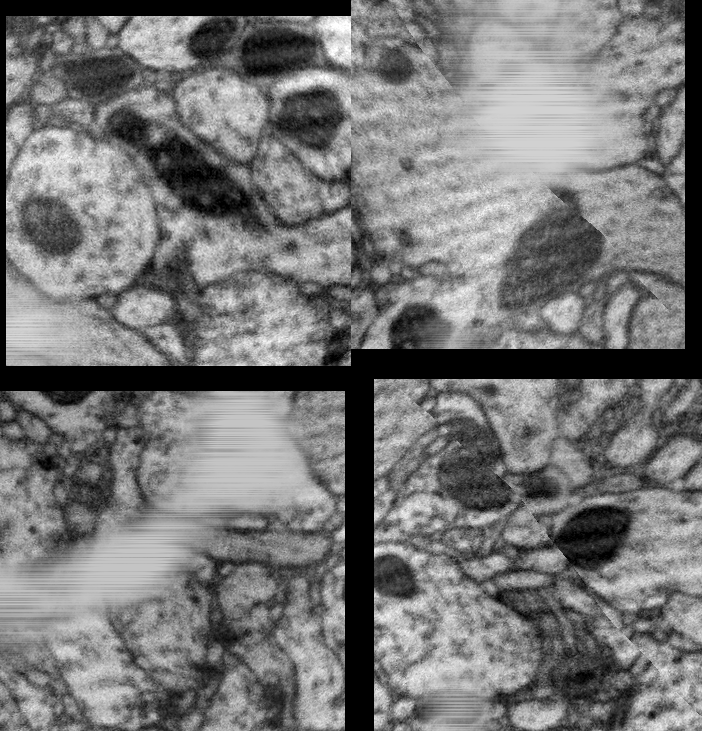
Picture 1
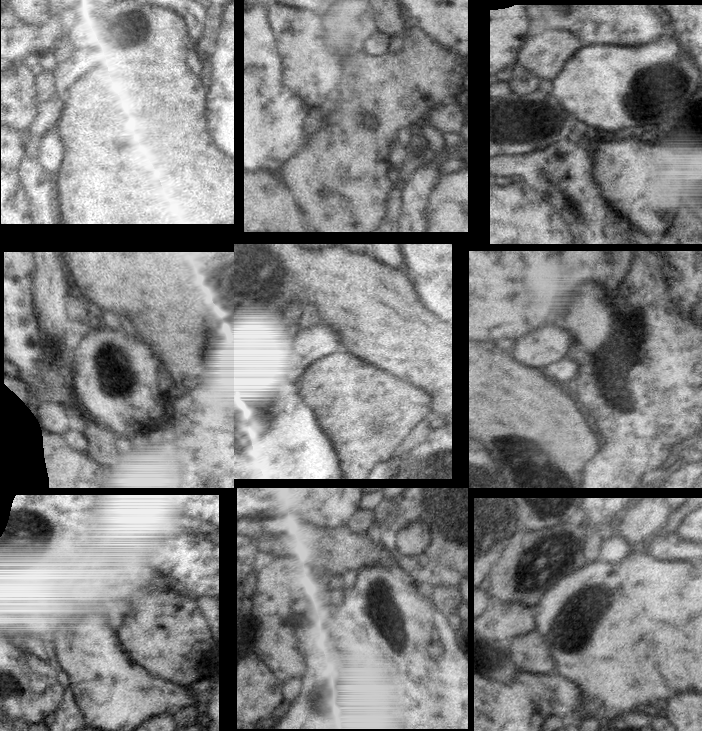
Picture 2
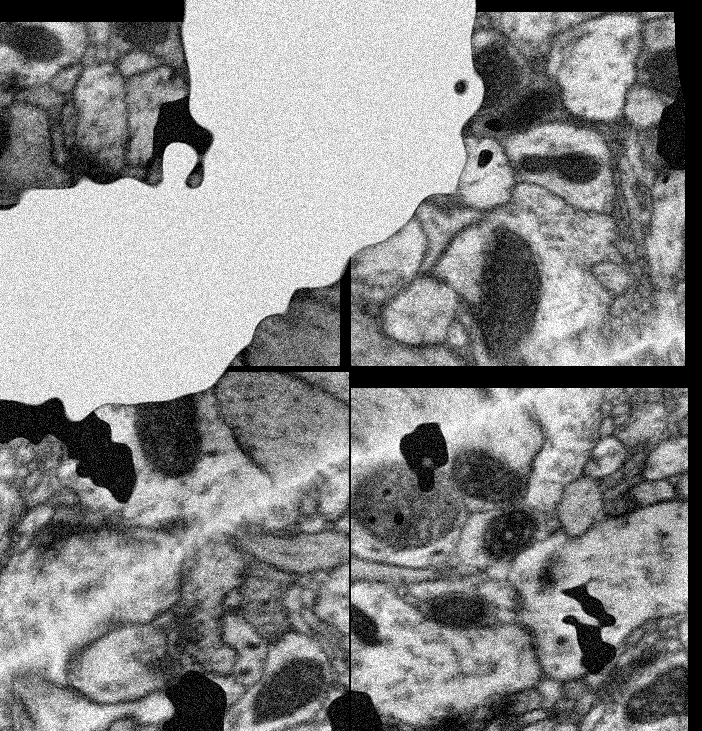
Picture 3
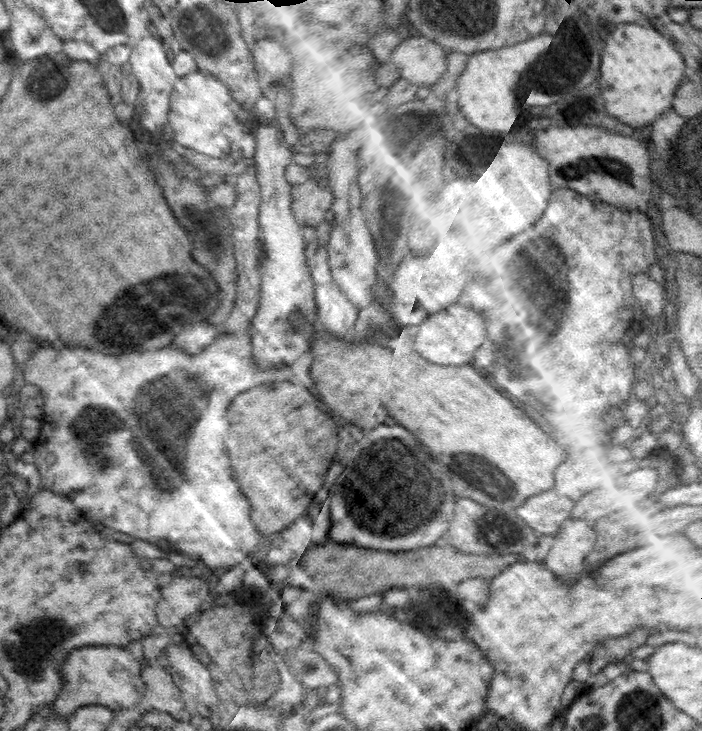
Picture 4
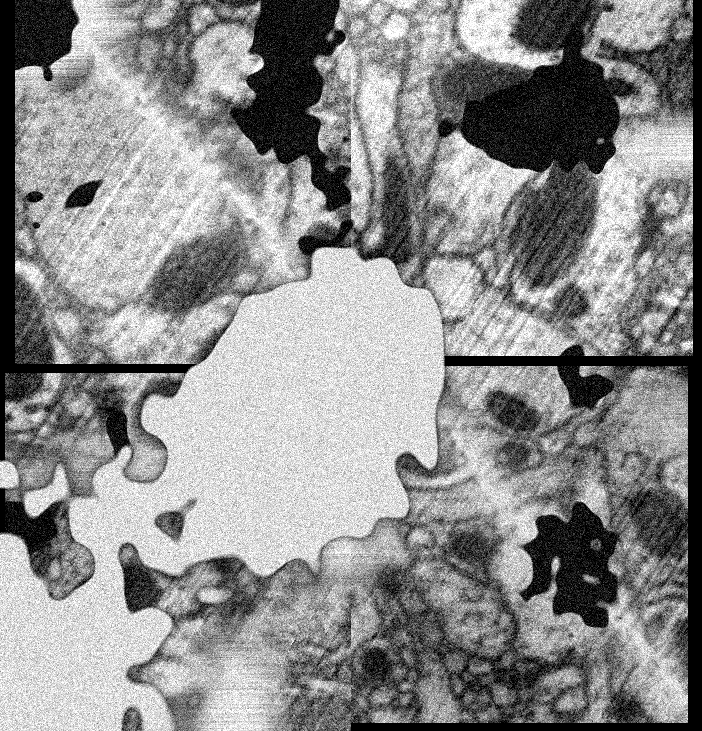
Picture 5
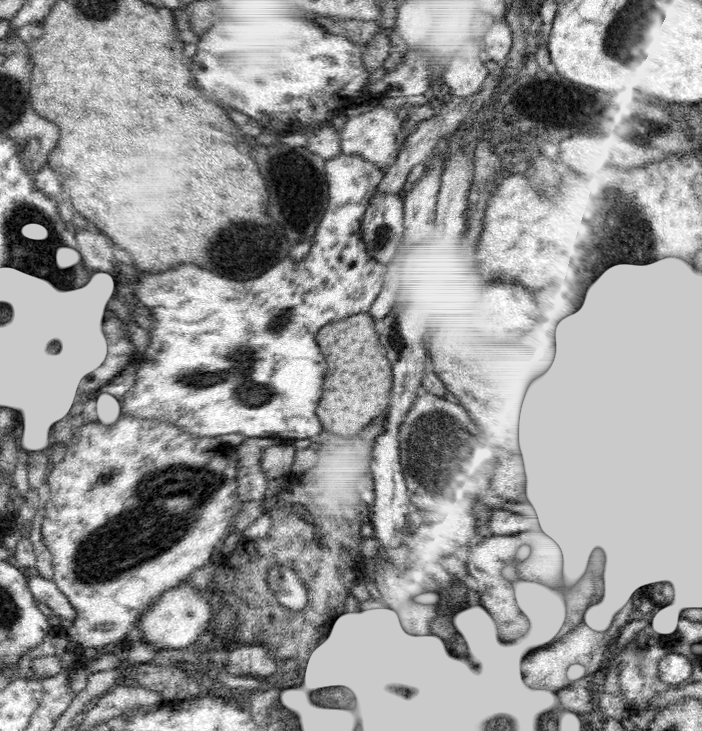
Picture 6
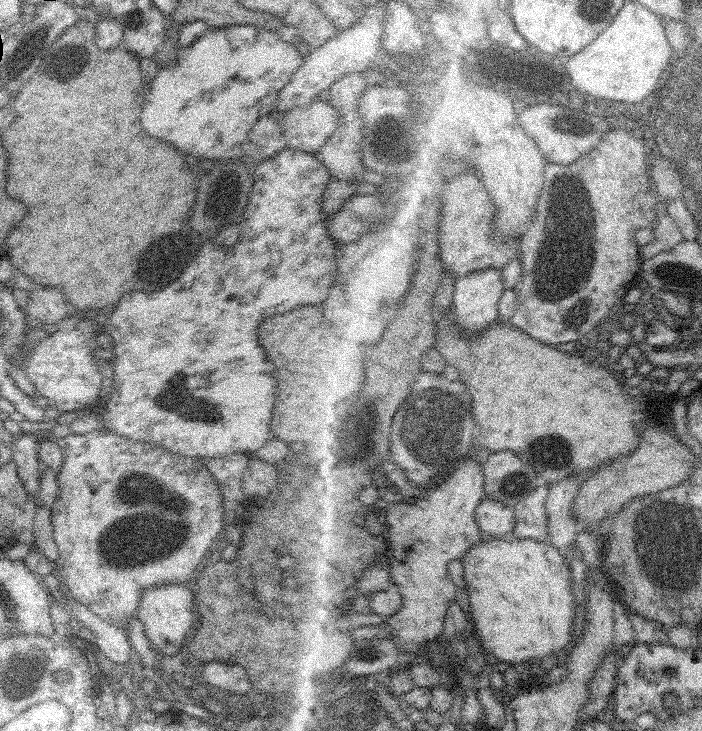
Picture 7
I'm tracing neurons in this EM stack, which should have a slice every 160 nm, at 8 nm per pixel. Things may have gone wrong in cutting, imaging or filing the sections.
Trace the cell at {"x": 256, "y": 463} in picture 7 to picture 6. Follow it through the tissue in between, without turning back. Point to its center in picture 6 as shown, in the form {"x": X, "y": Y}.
{"x": 278, "y": 459}

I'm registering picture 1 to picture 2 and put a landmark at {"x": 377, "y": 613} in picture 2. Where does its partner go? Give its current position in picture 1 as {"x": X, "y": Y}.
{"x": 396, "y": 584}

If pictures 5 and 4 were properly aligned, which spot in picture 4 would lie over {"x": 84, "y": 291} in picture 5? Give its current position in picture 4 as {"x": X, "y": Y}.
{"x": 22, "y": 316}

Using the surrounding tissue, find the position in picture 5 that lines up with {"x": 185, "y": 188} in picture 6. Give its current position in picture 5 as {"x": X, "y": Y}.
{"x": 141, "y": 224}

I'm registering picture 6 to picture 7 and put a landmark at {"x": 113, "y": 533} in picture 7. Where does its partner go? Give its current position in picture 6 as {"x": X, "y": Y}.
{"x": 115, "y": 527}

